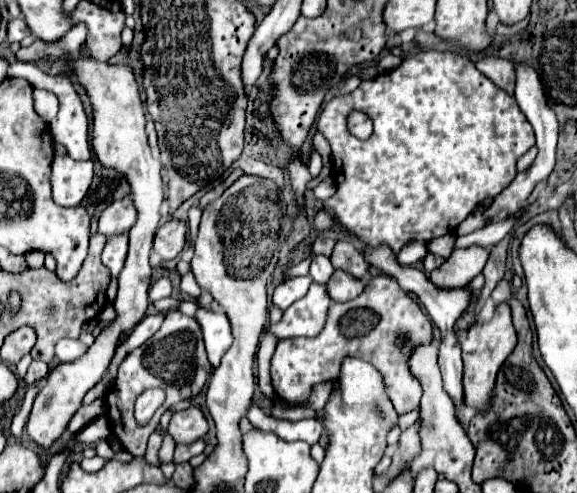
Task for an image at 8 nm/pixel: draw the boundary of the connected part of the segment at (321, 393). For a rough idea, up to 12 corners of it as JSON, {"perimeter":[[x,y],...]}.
{"perimeter":[[332,383],[316,385],[306,407],[324,407]]}

